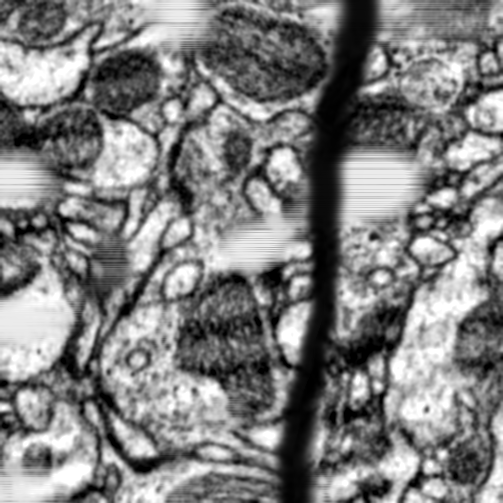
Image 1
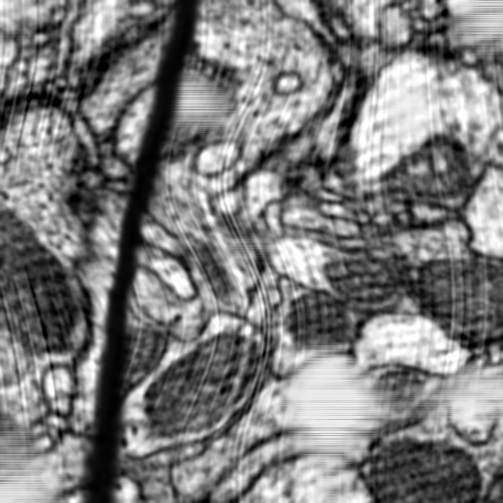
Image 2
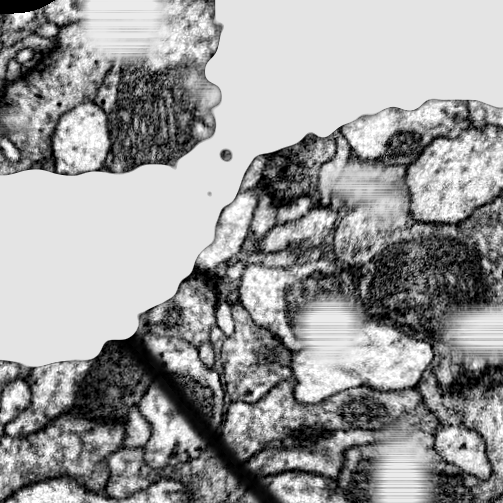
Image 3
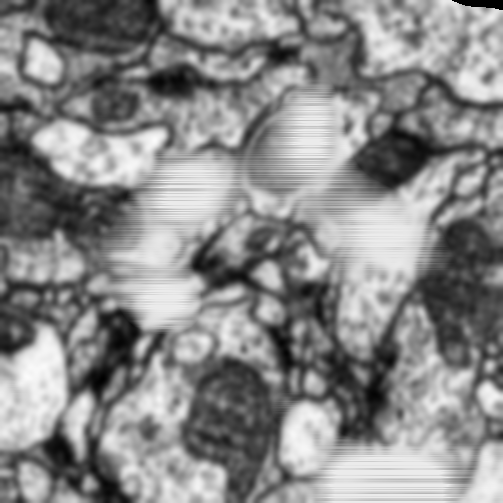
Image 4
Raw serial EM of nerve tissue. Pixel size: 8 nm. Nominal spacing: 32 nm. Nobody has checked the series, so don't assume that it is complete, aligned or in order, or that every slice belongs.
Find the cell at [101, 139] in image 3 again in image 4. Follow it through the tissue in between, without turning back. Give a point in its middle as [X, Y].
[308, 436]

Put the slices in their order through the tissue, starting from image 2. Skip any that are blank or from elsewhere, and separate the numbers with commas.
2, 1, 4, 3

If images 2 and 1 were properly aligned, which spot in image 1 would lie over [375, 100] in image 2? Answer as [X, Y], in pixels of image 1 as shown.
[58, 342]

